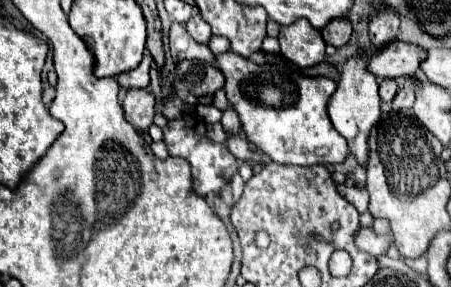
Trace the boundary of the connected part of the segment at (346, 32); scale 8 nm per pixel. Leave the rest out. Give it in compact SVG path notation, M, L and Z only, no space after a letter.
M333 18L323 30L321 30L323 38L327 44L339 48L343 44L347 44L349 36L351 36L351 22L347 18Z

